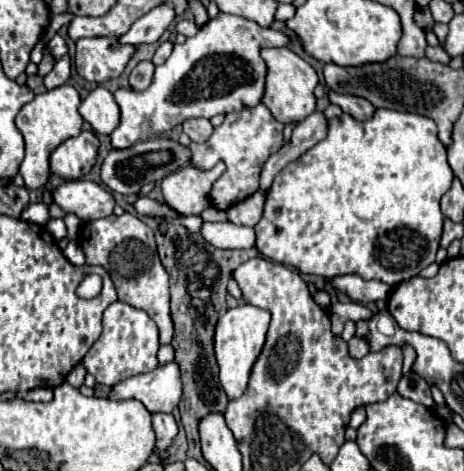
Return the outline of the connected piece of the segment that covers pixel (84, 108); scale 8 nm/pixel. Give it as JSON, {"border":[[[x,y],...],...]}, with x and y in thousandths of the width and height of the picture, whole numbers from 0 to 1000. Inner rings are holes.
{"border":[[[209,185],[183,206],[170,240],[218,287],[235,287],[256,265],[256,223],[226,185]]]}

